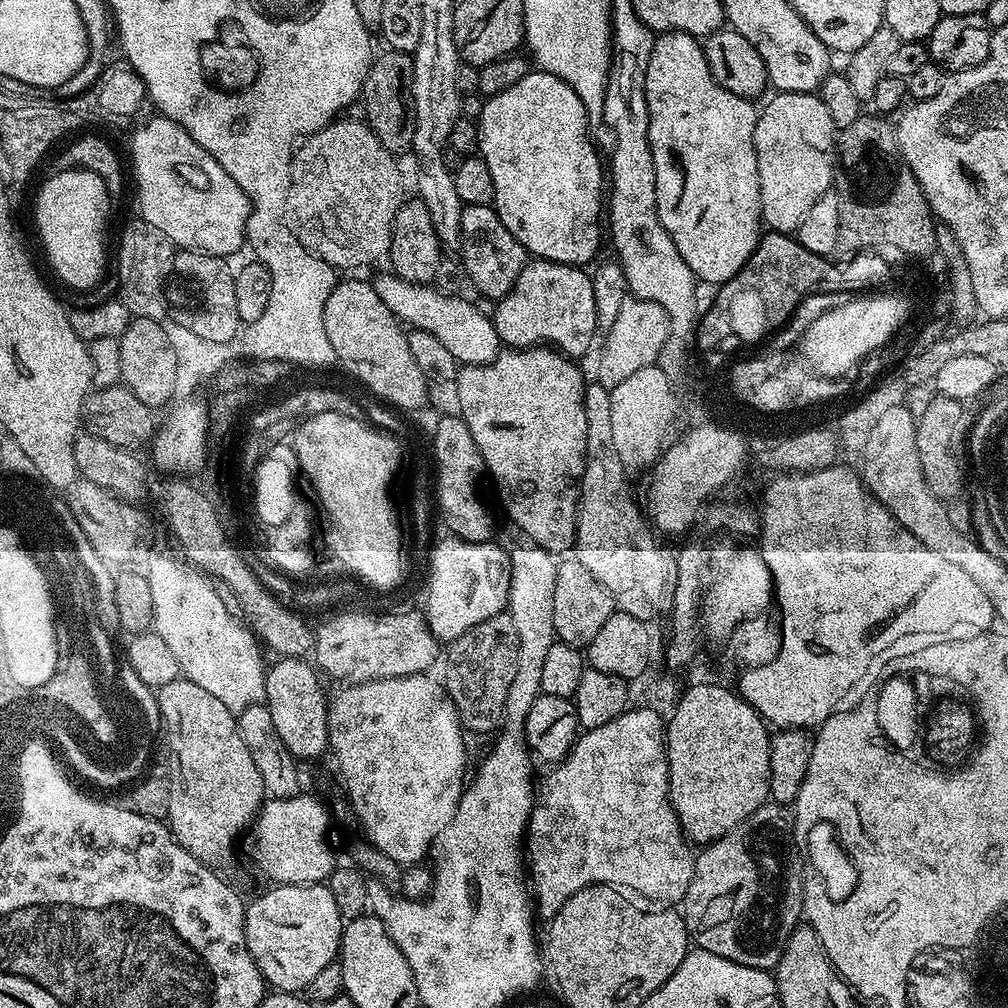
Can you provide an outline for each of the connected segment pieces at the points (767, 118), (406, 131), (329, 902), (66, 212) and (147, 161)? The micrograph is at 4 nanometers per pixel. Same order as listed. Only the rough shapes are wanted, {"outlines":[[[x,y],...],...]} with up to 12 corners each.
{"outlines":[[[816,92],[754,126],[760,215],[795,233],[833,187],[838,129]],[[412,56],[368,67],[366,123],[393,154],[412,147]],[[323,883],[278,884],[244,909],[273,989],[337,963],[346,920]],[[86,168],[53,171],[36,228],[72,288],[104,272],[106,183]],[[178,122],[132,136],[139,219],[232,258],[248,195]]]}

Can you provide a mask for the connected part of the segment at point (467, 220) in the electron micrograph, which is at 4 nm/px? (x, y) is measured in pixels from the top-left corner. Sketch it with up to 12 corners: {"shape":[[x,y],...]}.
{"shape":[[465,204],[458,259],[483,299],[500,300],[524,247],[492,206]]}

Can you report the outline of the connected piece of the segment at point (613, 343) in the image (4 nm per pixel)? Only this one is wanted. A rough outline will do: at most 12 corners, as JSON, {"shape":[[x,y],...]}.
{"shape":[[627,297],[595,359],[610,390],[655,363],[669,318]]}

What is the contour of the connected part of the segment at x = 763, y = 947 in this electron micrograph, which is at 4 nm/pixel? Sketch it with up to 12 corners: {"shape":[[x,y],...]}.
{"shape":[[764,804],[703,845],[691,943],[775,969],[801,923],[793,813]]}

